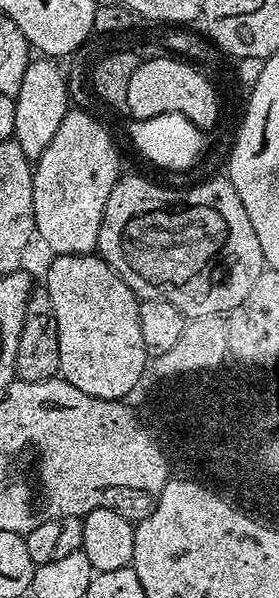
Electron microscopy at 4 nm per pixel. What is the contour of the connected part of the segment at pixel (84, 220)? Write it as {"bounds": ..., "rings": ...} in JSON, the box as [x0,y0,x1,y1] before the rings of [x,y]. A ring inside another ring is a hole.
{"bounds":[33,110,120,256],"rings":[[[71,110],[66,113],[66,117],[64,118],[64,122],[60,122],[60,130],[56,130],[56,134],[52,138],[52,142],[48,142],[48,150],[44,150],[44,154],[40,154],[40,158],[33,165],[34,170],[34,230],[37,236],[37,239],[40,241],[43,240],[44,243],[47,244],[48,247],[51,248],[51,253],[60,255],[60,256],[89,256],[91,253],[97,249],[98,239],[100,238],[100,222],[104,218],[104,206],[108,202],[108,194],[112,194],[112,186],[116,186],[116,182],[120,179],[120,171],[118,172],[118,152],[114,149],[114,140],[110,137],[110,132],[105,128],[104,125],[101,124],[100,121],[97,120],[94,116],[89,116],[86,112],[77,112],[77,110]]]}

